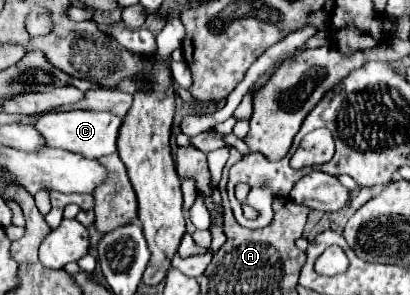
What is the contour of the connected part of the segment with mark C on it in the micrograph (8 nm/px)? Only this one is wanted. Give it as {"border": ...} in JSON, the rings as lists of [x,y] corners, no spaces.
{"border":[[[52,111],[38,119],[36,129],[46,137],[48,147],[66,149],[72,153],[86,153],[86,157],[104,157],[118,151],[116,139],[122,127],[122,119],[112,113],[98,111]]]}

